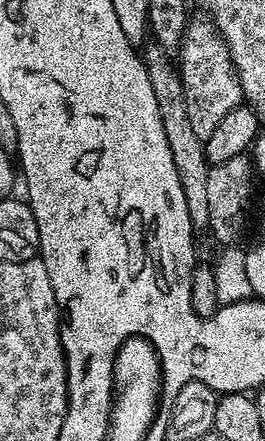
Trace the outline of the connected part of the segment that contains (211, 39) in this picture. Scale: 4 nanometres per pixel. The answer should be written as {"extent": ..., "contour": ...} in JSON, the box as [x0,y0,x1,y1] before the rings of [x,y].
{"extent":[178,19,244,141],"contour":[[[189,19],[184,40],[178,49],[178,69],[182,78],[182,90],[186,94],[186,111],[190,127],[200,140],[206,141],[218,127],[218,122],[230,114],[230,110],[241,107],[244,91],[238,82],[224,40],[211,23]]]}

